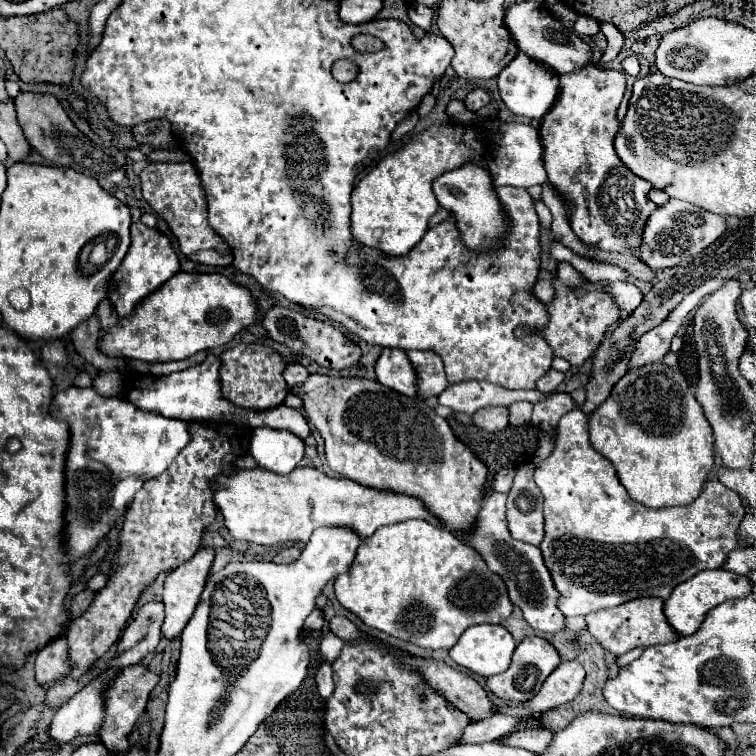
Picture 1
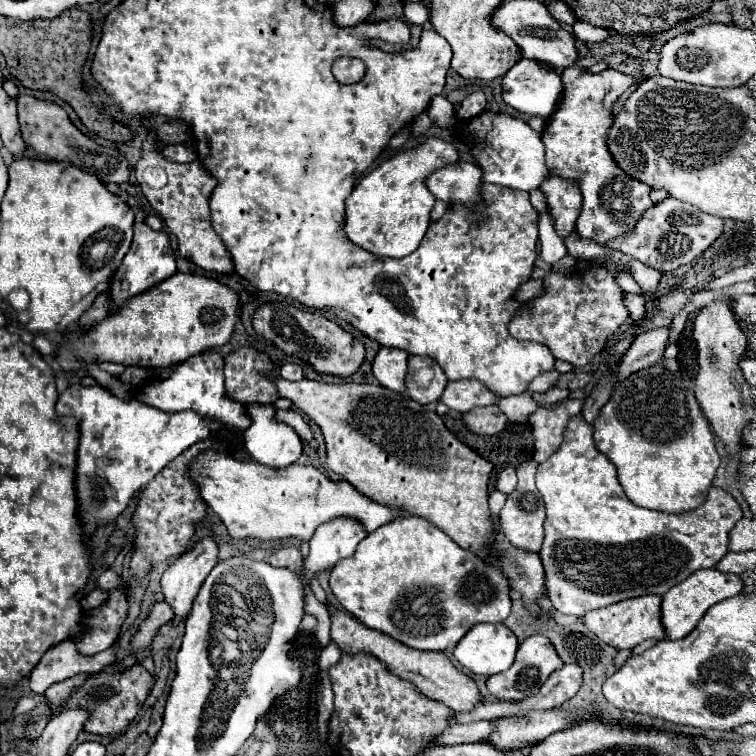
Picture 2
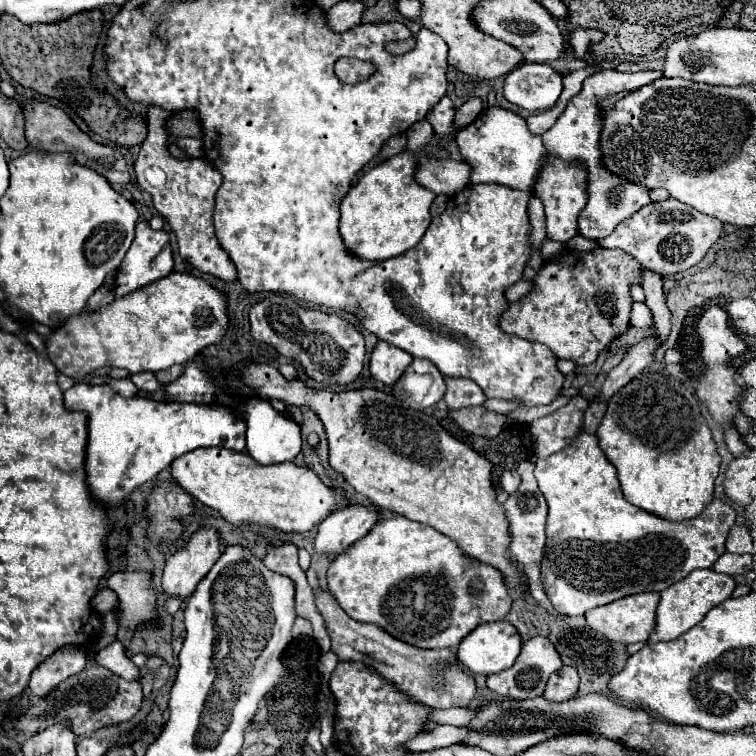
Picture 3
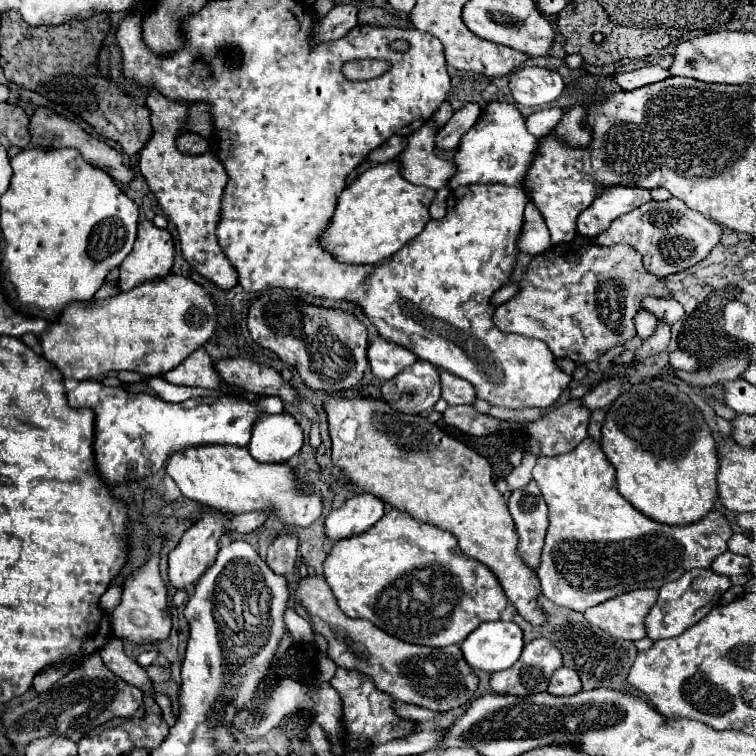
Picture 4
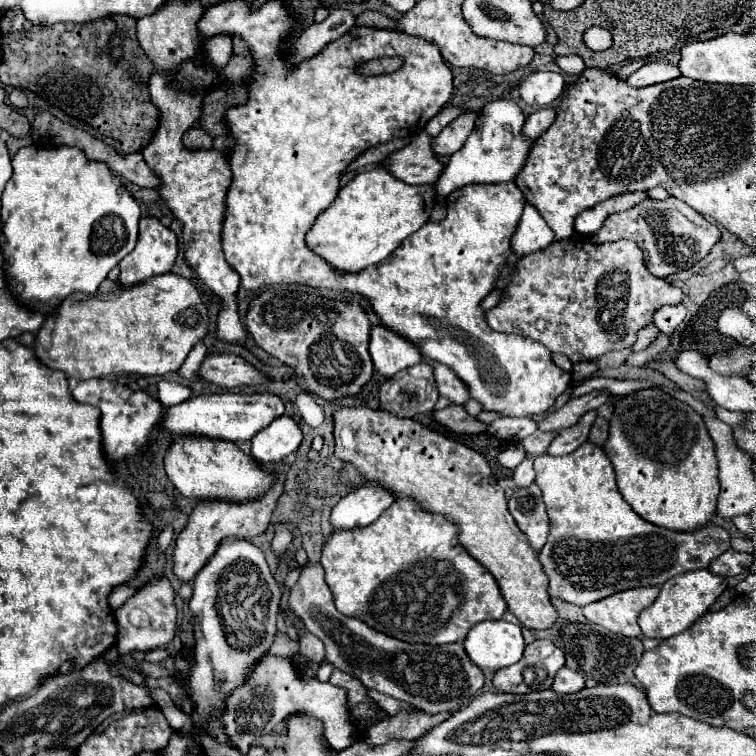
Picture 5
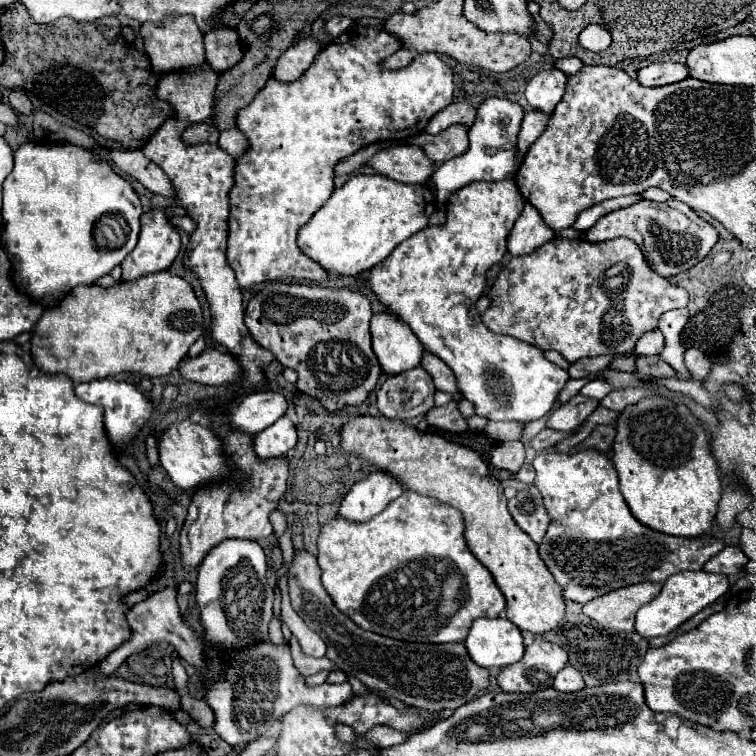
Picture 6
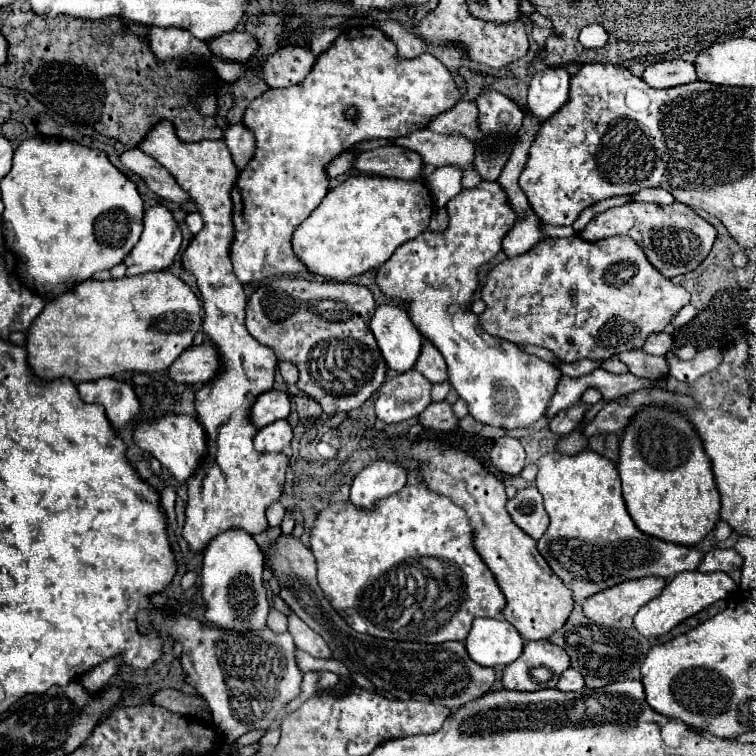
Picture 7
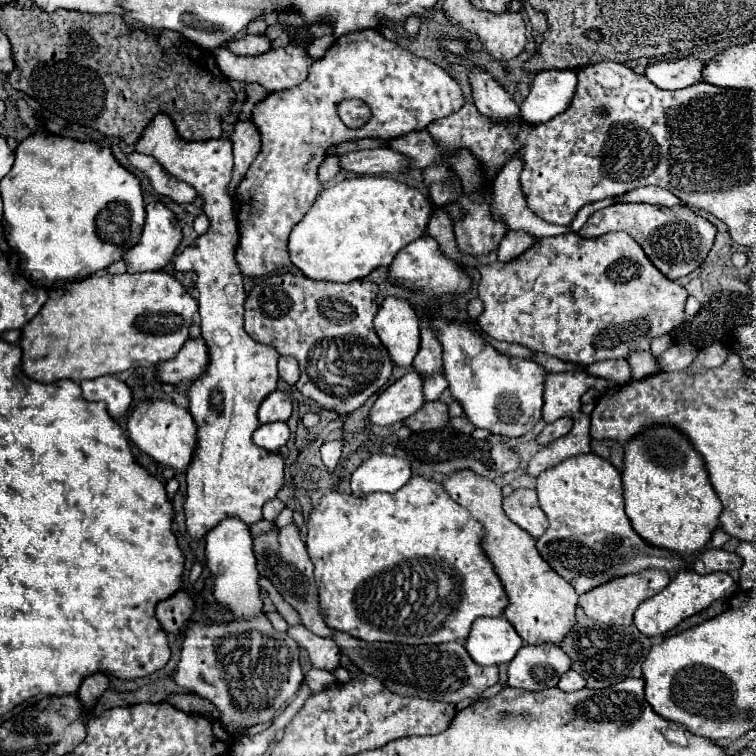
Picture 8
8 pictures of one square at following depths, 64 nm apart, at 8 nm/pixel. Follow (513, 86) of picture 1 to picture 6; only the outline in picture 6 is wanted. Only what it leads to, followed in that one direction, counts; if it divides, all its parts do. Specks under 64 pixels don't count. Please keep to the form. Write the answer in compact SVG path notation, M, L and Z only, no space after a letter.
M552 68L536 74L526 86L526 100L532 108L542 112L552 112L554 106L562 100L566 86L566 74Z

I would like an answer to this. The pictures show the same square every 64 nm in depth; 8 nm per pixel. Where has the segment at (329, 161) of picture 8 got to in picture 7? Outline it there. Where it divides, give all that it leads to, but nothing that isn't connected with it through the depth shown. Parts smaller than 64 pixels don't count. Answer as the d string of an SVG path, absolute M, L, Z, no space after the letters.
M344 152L344 154L340 154L338 158L334 158L334 160L328 164L328 176L330 176L330 178L336 178L336 176L340 176L340 174L350 172L350 170L352 170L352 160L354 160L354 156L358 156L358 154L354 154L354 152Z

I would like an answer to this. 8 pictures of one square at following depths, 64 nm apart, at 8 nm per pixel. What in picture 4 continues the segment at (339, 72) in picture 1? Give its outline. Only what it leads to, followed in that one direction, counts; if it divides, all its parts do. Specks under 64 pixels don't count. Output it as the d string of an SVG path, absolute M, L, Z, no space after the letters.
M348 60L344 62L342 74L348 80L368 80L368 78L380 76L386 70L388 70L388 64L380 60Z

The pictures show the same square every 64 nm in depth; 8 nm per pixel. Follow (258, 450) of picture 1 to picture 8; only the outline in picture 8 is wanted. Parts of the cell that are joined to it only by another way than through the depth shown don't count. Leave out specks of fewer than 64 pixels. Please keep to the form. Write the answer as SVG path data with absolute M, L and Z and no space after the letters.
M286 422L262 424L254 432L254 444L268 450L268 452L280 452L280 448L286 446L288 438L290 438L290 428Z

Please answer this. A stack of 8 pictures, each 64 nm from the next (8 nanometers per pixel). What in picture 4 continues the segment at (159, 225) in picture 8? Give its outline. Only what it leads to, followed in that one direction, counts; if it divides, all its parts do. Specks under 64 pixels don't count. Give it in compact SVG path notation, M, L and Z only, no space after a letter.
M150 220L138 224L138 236L132 252L120 264L118 286L128 292L148 280L170 274L174 262L174 244L168 230L156 228Z

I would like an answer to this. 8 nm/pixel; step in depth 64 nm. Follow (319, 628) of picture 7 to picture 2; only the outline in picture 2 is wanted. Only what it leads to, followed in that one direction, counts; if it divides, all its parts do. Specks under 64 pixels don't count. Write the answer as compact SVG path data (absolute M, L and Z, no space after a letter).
M330 610L330 620L332 620L330 636L344 652L360 652L360 650L364 650L364 652L370 652L370 654L378 656L382 662L386 662L386 666L396 676L414 682L416 688L424 696L428 696L432 700L440 700L448 708L456 710L456 712L472 712L482 702L476 682L470 676L466 676L460 670L456 670L452 660L446 658L444 654L440 654L440 652L422 652L422 650L408 648L406 644L400 644L398 640L360 624L358 620L350 618L346 612Z

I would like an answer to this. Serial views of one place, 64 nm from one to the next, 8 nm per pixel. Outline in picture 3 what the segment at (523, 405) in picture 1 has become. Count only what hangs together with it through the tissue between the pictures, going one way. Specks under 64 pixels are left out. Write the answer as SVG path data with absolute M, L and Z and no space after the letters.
M486 400L484 402L484 408L488 408L488 410L496 410L496 412L500 412L500 414L508 414L508 412L512 412L512 410L516 410L516 408L520 408L522 404L518 402L518 400Z

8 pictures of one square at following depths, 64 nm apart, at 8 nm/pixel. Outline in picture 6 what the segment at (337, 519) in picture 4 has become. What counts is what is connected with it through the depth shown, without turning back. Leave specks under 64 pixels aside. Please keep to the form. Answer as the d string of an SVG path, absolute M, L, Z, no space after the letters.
M370 472L368 478L356 482L344 496L338 516L348 522L366 522L380 514L392 500L402 494L398 480L388 474Z

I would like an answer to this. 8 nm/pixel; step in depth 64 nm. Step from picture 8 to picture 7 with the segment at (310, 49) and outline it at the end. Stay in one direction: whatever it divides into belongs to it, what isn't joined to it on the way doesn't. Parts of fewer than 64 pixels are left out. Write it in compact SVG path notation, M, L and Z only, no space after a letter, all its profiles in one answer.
M326 27L318 28L312 35L310 49L315 56L319 56L326 51L340 35L338 29L330 29Z

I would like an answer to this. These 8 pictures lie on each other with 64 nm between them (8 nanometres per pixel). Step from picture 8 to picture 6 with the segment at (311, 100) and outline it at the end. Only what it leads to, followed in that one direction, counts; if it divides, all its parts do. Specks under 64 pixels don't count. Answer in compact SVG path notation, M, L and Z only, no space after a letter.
M360 26L360 30L352 28L348 30L346 34L342 34L338 40L330 42L316 58L314 62L310 64L310 68L294 82L290 84L282 84L280 80L276 80L274 76L270 76L264 84L264 88L254 96L254 100L236 112L236 126L240 132L244 132L244 136L248 138L248 150L236 160L236 180L234 180L234 186L230 190L230 218L228 218L228 248L226 248L226 258L228 258L228 264L232 266L232 270L236 272L236 278L238 278L238 284L242 288L252 288L254 284L260 284L260 282L274 282L274 280L282 280L282 278L296 278L296 280L308 280L308 282L322 282L322 280L328 280L328 272L312 262L312 258L308 256L286 256L286 254L300 254L300 248L296 244L296 238L298 238L298 232L300 232L300 226L308 224L308 220L316 214L316 210L320 210L326 200L332 196L334 192L334 166L346 158L346 156L352 156L356 154L360 148L364 146L370 146L374 142L382 142L382 140L406 140L408 136L418 136L420 132L424 132L428 120L440 112L442 108L446 108L452 98L454 98L454 82L452 82L452 70L448 64L444 64L438 54L434 52L424 52L420 56L416 56L406 68L402 70L396 70L392 72L392 76L384 76L384 70L380 68L380 62L386 58L386 56L392 56L394 52L400 50L400 40L396 36L392 36L390 32L386 30L378 30L378 28L364 28Z

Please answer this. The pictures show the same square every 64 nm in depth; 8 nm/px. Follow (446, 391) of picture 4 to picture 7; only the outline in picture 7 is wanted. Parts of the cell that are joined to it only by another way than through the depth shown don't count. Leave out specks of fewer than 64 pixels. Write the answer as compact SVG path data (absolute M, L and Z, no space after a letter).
M430 342L422 344L422 352L420 352L420 358L414 368L418 372L424 372L424 376L428 376L428 380L432 380L432 384L448 382L446 362L444 362L442 354Z

